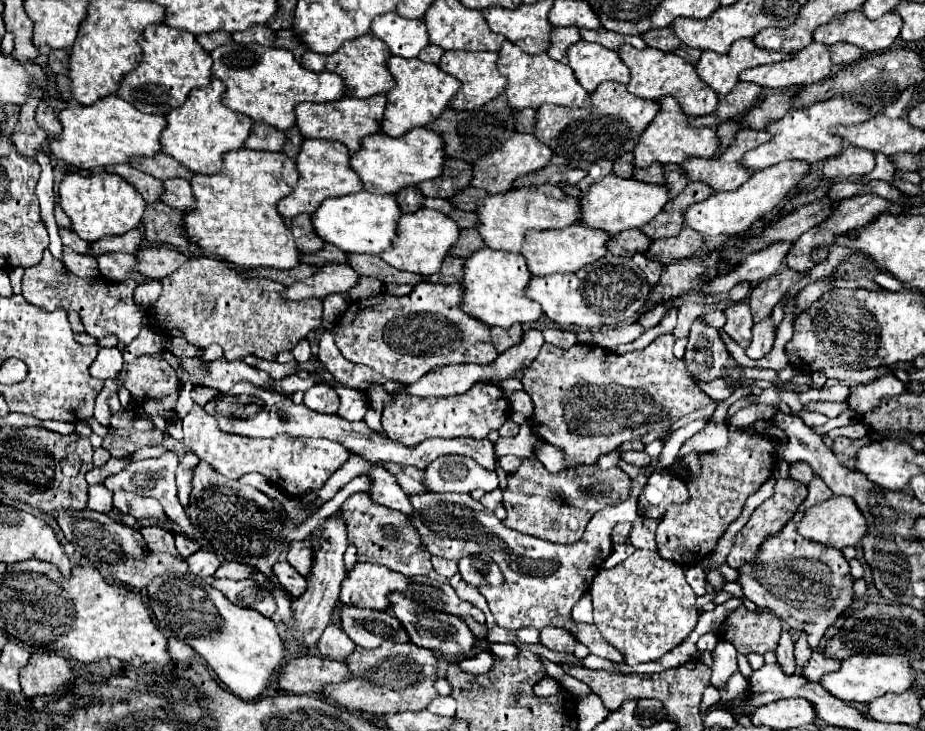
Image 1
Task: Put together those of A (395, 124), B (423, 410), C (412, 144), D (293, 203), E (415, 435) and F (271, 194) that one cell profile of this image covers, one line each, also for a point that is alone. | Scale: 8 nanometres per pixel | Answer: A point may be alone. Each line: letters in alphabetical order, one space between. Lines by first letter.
A
B E
C
D
F

